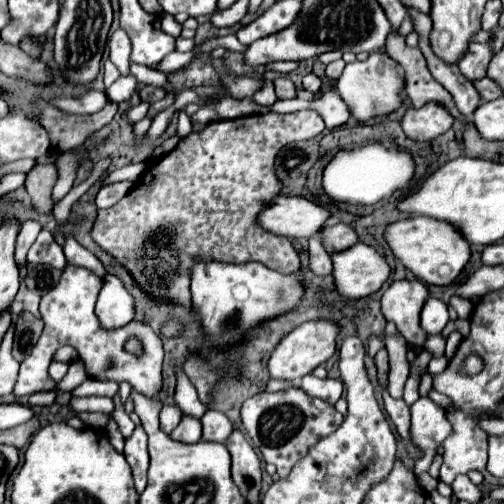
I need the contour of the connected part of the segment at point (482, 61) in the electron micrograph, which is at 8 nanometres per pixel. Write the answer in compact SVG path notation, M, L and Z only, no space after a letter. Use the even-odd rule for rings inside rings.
M468 52L468 54L464 56L464 60L458 62L458 70L462 72L462 76L464 76L466 80L474 82L474 80L486 76L486 66L488 66L490 58L492 58L490 52L480 52L480 54Z

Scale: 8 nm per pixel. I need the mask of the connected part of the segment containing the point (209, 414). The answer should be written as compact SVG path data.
M206 410L200 422L202 422L202 440L224 442L232 432L232 422L218 410Z

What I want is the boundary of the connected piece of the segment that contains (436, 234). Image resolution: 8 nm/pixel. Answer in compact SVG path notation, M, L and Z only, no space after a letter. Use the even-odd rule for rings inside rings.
M410 216L388 224L388 228L384 230L384 240L392 250L394 258L426 284L446 286L454 282L454 278L470 260L470 244L460 236L460 232L448 222L426 216Z

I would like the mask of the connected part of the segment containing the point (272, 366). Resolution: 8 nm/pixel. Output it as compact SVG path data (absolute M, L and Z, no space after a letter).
M310 320L304 322L302 326L294 328L288 336L280 340L276 350L270 356L268 370L272 378L282 378L282 380L300 380L306 374L310 374L316 366L324 364L330 360L336 352L336 336L340 334L340 326L332 320Z

